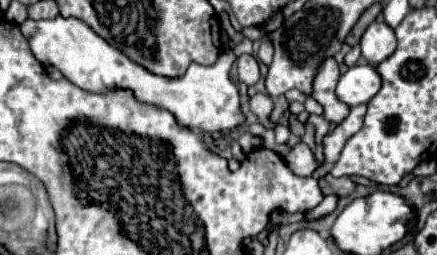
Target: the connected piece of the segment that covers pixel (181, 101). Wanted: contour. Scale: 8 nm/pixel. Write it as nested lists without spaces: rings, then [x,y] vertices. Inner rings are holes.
[[[62,16],[54,20],[28,18],[20,24],[20,32],[26,36],[26,40],[30,42],[30,50],[42,64],[58,68],[72,84],[94,94],[106,94],[110,90],[130,90],[134,92],[134,98],[138,102],[172,112],[182,128],[212,134],[214,146],[220,152],[230,148],[228,134],[246,124],[246,116],[240,108],[238,88],[230,80],[230,66],[234,62],[234,52],[230,48],[222,50],[220,58],[212,66],[192,62],[186,74],[168,78],[146,70],[144,66],[124,56],[120,50],[112,48],[82,20],[64,20]]]

